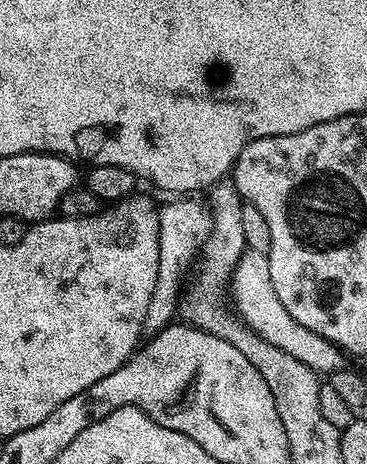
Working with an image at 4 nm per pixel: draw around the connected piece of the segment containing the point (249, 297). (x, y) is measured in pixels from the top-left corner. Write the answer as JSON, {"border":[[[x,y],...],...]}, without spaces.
{"border":[[[245,250],[240,261],[234,266],[234,273],[228,282],[228,295],[234,298],[233,310],[237,318],[254,334],[276,349],[284,349],[288,357],[296,357],[296,361],[304,361],[308,369],[317,371],[319,376],[329,377],[343,366],[344,353],[332,341],[320,337],[320,333],[312,333],[288,309],[284,309],[280,297],[276,297],[276,289],[272,289],[272,273],[268,269],[268,256],[259,251]]]}

